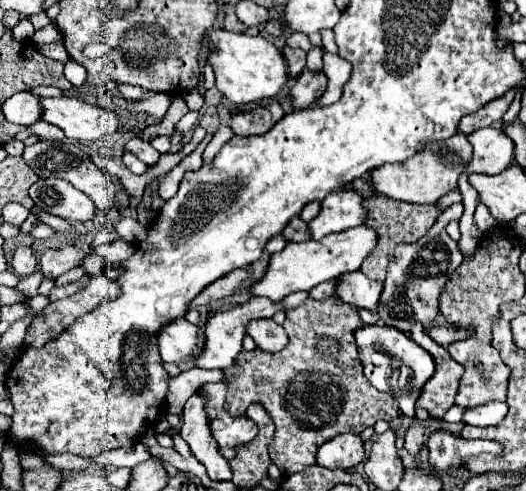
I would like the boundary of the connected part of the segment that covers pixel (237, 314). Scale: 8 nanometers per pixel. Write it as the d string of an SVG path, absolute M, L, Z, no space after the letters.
M294 292L286 298L282 298L280 302L272 302L270 298L250 298L246 304L238 306L238 308L232 308L232 310L222 310L222 312L216 312L208 324L206 324L206 346L204 346L204 352L198 356L198 366L200 368L228 368L236 362L236 356L240 354L242 350L242 338L244 338L244 328L246 324L252 320L252 318L272 318L276 312L286 312L290 308L296 308L296 306L302 306L306 300L308 300L308 292Z

